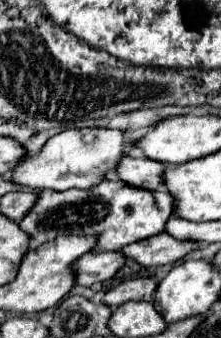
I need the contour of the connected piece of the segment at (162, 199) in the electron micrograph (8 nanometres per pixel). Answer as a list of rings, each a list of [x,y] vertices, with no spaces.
[[[103,179],[97,187],[89,189],[69,189],[63,193],[57,191],[39,191],[37,203],[29,215],[19,223],[31,239],[31,247],[39,247],[47,241],[57,239],[59,235],[97,235],[97,247],[93,251],[121,251],[133,241],[141,241],[153,235],[159,235],[165,227],[165,221],[173,213],[173,199],[167,191],[153,193],[137,187],[129,187],[121,181]]]

